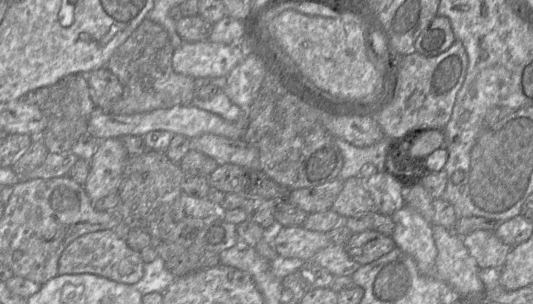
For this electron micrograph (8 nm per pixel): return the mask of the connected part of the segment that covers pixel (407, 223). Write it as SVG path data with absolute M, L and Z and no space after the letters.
M407 204L391 218L395 223L391 237L396 247L413 257L422 275L436 277L437 248L432 225Z

